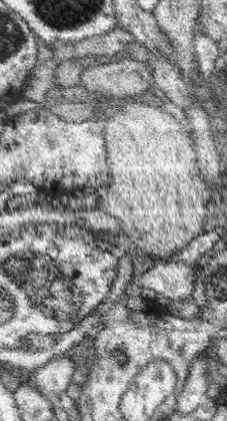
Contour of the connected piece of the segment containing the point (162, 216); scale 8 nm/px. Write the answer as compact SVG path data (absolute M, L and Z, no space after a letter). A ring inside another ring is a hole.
M131 102L117 107L119 112L105 126L104 148L113 178L104 203L105 211L118 220L123 232L135 232L127 236L143 253L171 258L211 226L211 190L199 174L191 136L173 115L161 107Z

